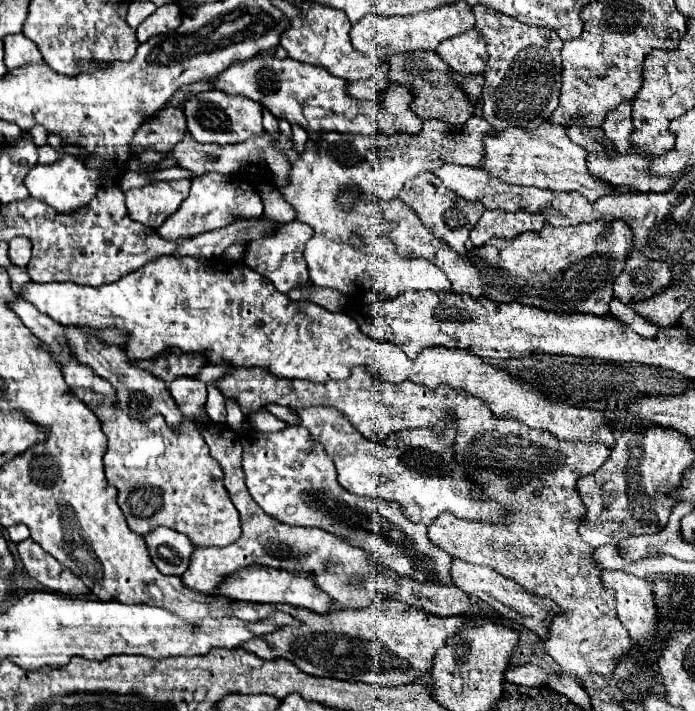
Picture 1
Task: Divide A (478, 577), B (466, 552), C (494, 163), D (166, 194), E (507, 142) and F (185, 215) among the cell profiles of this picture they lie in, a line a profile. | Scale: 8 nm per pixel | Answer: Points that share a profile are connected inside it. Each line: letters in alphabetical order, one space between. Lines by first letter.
A
B
C E
D
F

